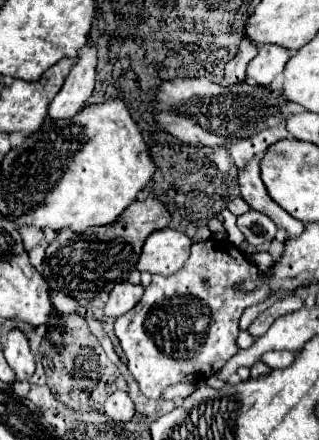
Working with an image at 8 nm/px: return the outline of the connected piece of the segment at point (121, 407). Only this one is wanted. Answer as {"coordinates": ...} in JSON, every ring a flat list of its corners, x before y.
{"coordinates":[[115,391,109,395,109,399,105,401,105,409,103,409,111,419,115,421,127,421,133,417,133,401,129,397,129,393,125,391]]}

